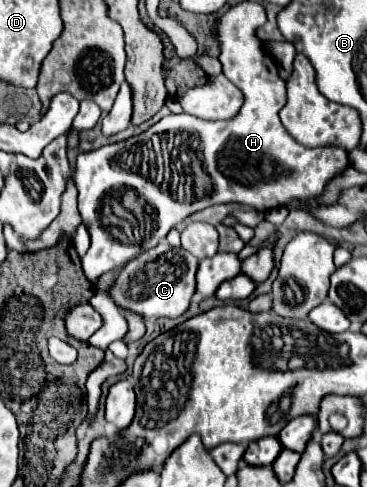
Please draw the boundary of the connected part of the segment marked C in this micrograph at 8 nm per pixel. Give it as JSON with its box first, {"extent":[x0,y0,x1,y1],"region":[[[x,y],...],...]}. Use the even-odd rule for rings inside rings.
{"extent":[108,239,198,319],"region":[[[164,239],[158,243],[158,247],[140,253],[136,259],[132,259],[132,263],[118,271],[112,287],[108,289],[108,297],[116,303],[116,307],[132,311],[142,319],[176,319],[188,309],[194,295],[196,267],[198,259],[194,255],[182,247],[170,247]]]}

